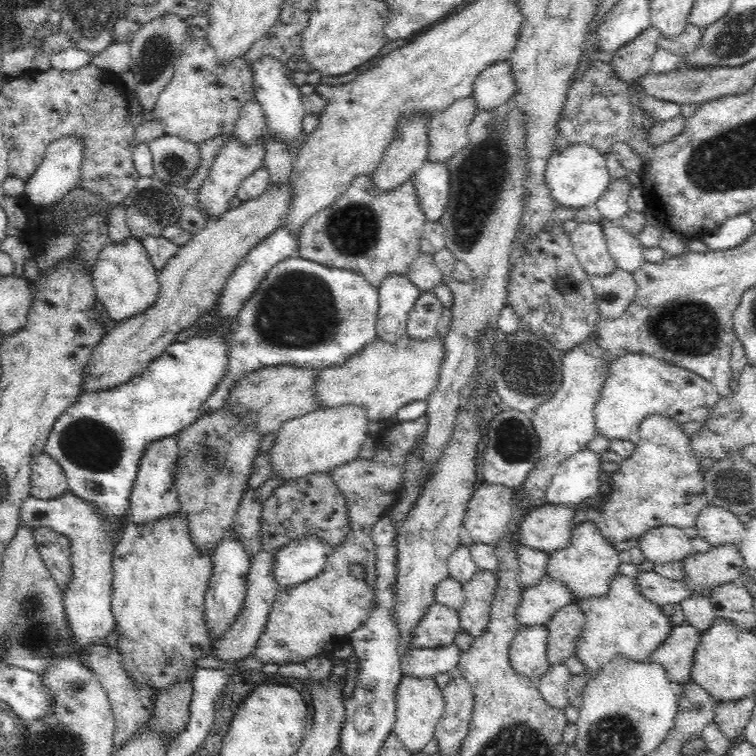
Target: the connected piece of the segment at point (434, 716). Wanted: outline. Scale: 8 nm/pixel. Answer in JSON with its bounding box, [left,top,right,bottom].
[391,676,445,754]

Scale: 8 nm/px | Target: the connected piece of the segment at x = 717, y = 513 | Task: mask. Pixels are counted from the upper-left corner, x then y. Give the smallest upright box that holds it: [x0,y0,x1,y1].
[694,504,743,547]

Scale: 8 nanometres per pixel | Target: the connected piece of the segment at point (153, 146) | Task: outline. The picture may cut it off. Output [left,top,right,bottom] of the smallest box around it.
[147,135,200,186]

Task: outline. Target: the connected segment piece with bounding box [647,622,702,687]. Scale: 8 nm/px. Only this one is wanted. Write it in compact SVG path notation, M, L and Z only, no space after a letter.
M686 622L677 625L647 660L662 664L667 671L668 680L679 687L691 678L693 656L701 636L702 631L694 625Z

